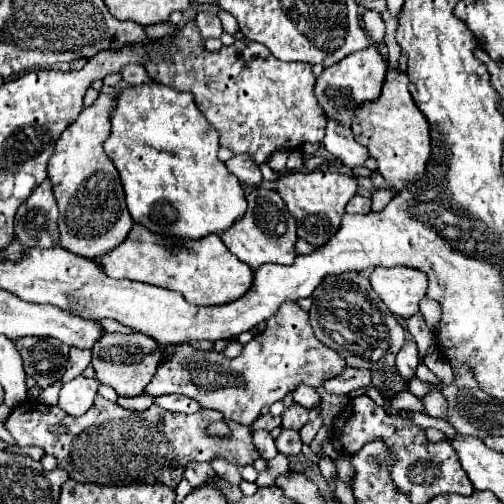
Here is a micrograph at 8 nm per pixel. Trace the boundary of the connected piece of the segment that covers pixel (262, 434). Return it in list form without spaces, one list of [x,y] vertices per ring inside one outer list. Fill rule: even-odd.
[[[266,430],[254,432],[254,446],[258,448],[260,456],[266,458],[266,460],[272,460],[272,458],[278,454],[276,444],[274,444],[274,438],[272,438],[270,432],[266,432]]]

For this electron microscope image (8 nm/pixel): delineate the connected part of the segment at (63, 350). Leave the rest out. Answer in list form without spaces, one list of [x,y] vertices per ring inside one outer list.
[[[18,338],[16,348],[24,360],[24,370],[32,376],[38,388],[48,388],[58,382],[66,368],[68,346],[56,338]]]

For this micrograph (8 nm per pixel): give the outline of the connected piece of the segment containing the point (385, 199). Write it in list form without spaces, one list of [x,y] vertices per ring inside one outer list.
[[[376,190],[374,196],[372,196],[372,210],[374,210],[374,212],[380,212],[380,210],[390,202],[392,196],[394,196],[394,194],[392,194],[390,190]]]

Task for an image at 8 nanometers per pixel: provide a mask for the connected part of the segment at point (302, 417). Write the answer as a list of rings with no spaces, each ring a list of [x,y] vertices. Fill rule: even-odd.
[[[292,402],[282,414],[282,426],[284,428],[300,430],[306,422],[308,422],[308,410],[304,406],[298,406],[296,402]]]

